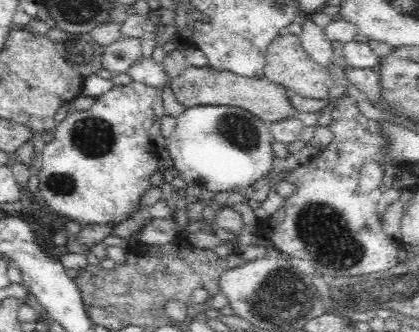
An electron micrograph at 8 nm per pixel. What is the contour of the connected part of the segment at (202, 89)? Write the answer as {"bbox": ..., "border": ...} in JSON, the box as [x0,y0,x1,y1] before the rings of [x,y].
{"bbox":[170,64,300,125],"border":[[[209,64],[204,66],[189,65],[179,76],[170,79],[170,83],[177,101],[186,107],[199,105],[237,106],[258,116],[268,125],[277,122],[277,120],[283,120],[287,116],[289,118],[300,116],[300,112],[289,103],[290,91],[264,76],[249,78],[239,76],[231,71],[217,70]]]}

